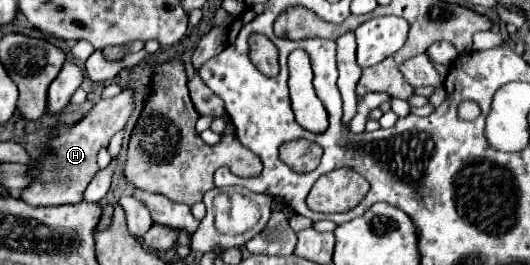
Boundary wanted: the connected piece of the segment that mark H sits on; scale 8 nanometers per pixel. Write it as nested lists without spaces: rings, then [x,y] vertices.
[[[122,91],[112,99],[100,99],[100,103],[96,103],[88,111],[88,115],[84,115],[74,125],[54,127],[52,137],[48,141],[50,155],[46,155],[44,161],[36,163],[32,173],[32,183],[24,187],[20,199],[32,207],[48,207],[46,203],[52,203],[52,205],[82,203],[84,191],[98,171],[96,157],[100,149],[108,147],[114,133],[118,133],[126,125],[130,111],[132,111],[132,93]]]

